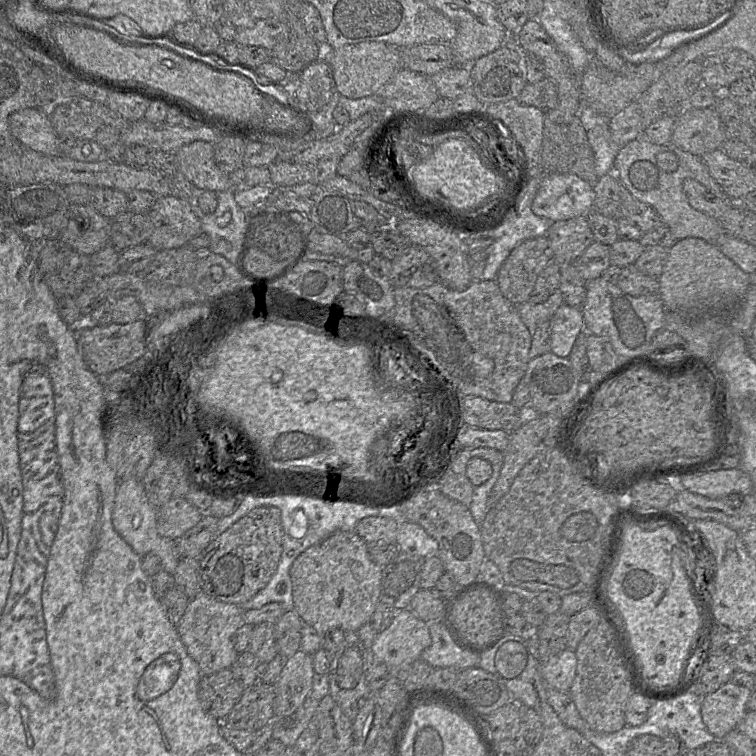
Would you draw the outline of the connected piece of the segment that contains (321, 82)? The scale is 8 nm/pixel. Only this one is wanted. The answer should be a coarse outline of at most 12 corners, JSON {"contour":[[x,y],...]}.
{"contour":[[318,59],[282,80],[287,99],[307,111],[309,139],[338,129],[331,65]]}

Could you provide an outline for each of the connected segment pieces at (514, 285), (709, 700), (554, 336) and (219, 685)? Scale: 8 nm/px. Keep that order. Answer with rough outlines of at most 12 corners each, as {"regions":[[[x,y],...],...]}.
{"regions":[[[547,236],[522,241],[495,281],[514,305],[529,300],[553,261]],[[728,682],[701,699],[716,739],[743,720],[752,691]],[[563,303],[550,323],[550,349],[568,358],[585,330],[581,308]],[[230,668],[202,675],[202,709],[226,719],[244,686]]]}

